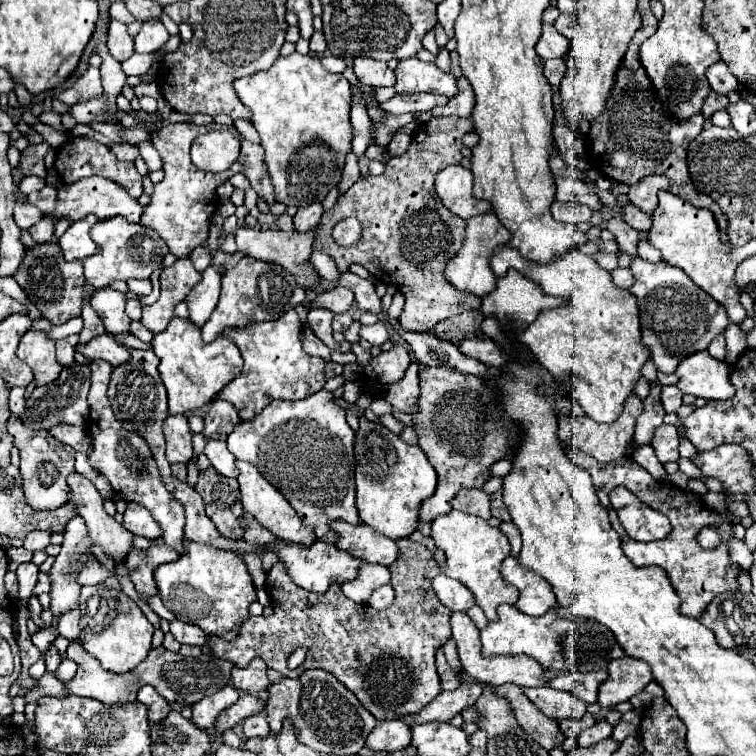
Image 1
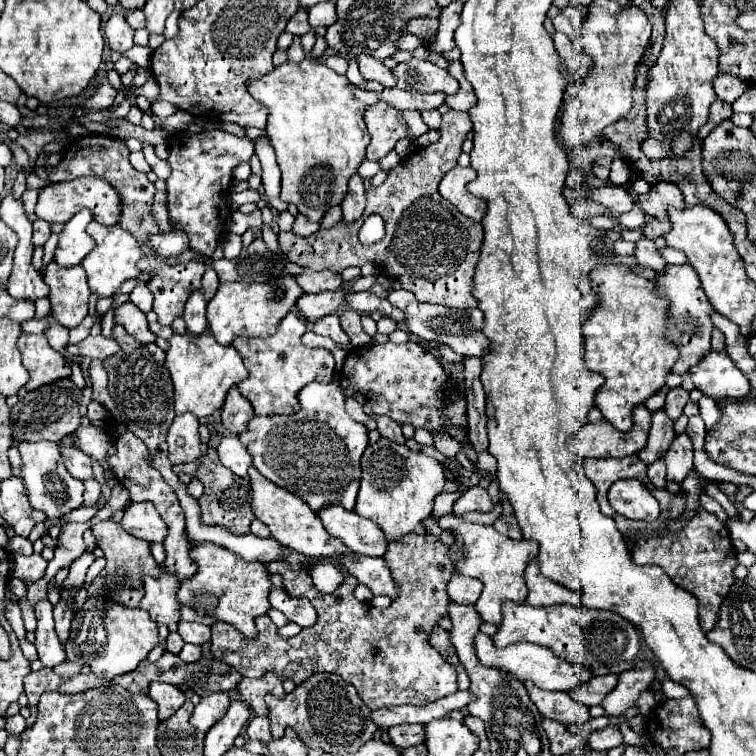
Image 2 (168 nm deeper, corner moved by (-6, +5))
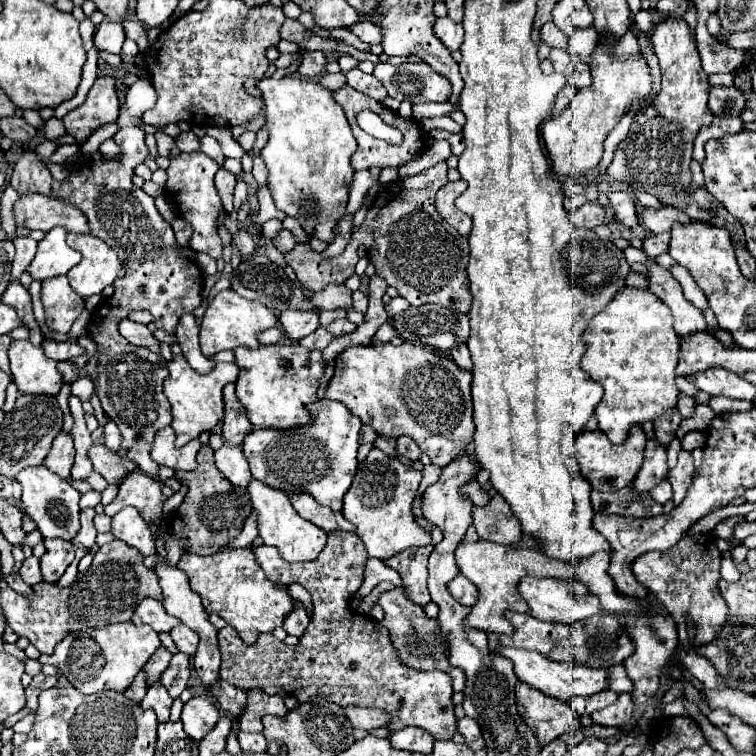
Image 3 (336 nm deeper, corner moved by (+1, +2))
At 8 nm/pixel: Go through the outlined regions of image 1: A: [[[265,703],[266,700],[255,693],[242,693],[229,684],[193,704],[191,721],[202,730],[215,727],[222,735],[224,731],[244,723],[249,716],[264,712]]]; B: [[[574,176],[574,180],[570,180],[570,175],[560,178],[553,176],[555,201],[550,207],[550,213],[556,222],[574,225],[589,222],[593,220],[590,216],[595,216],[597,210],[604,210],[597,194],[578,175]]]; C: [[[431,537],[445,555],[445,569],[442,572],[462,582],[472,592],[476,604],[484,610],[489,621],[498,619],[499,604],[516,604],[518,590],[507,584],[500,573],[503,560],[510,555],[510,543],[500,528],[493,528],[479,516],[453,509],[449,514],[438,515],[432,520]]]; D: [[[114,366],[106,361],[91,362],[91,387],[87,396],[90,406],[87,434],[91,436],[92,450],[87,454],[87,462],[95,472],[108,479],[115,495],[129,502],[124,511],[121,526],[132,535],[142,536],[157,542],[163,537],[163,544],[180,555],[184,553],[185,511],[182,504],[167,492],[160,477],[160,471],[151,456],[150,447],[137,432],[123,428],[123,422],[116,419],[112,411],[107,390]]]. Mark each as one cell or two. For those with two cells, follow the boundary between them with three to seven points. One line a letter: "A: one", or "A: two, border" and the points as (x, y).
A: two, border (242, 693), (217, 716), (213, 724), (214, 726)
B: two, border (555, 201), (581, 202), (594, 213)
C: one
D: two, border (129, 502), (140, 503), (149, 512), (161, 528), (161, 536)

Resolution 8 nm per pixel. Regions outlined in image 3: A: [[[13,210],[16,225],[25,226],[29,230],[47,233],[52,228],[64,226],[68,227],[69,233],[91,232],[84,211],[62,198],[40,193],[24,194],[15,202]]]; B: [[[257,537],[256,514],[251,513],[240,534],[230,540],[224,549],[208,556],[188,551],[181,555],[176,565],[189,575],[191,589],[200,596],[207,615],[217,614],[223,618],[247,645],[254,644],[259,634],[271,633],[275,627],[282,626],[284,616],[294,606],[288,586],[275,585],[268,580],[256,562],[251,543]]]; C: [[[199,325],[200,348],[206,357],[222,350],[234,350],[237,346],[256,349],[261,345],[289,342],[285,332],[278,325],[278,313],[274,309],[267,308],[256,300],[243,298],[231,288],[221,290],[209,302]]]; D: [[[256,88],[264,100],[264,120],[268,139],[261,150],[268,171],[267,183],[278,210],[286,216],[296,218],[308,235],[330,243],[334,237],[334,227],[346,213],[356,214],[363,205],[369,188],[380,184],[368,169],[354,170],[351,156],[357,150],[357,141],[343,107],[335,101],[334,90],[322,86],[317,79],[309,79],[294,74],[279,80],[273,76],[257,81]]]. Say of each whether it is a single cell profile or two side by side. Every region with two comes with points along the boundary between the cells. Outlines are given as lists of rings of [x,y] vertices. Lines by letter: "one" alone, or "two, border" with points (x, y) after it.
A: one
B: two, border (250, 547), (236, 547), (223, 549)
C: two, border (277, 325), (275, 324), (265, 329), (259, 335), (259, 342), (261, 344)
D: two, border (354, 170), (348, 188), (349, 195), (345, 208), (346, 212)

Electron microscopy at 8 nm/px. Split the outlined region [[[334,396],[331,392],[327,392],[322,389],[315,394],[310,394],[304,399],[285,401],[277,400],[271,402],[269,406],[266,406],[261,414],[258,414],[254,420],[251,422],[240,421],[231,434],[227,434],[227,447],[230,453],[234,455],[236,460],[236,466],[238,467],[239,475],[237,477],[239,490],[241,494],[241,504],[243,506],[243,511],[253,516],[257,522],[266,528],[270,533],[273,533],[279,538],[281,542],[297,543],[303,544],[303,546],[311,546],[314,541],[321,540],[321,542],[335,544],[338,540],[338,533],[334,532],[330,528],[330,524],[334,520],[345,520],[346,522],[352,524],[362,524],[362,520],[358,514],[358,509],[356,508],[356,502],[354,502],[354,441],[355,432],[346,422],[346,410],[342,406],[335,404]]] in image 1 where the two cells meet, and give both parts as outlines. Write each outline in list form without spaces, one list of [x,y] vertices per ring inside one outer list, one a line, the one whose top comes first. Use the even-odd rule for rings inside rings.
[[[322,389],[304,399],[277,400],[266,406],[251,422],[240,421],[231,434],[227,434],[227,447],[235,458],[251,462],[258,468],[280,494],[290,502],[302,522],[315,532],[317,540],[335,544],[338,533],[330,528],[334,520],[345,520],[352,524],[362,524],[354,502],[354,441],[355,432],[346,422],[346,410],[335,404],[331,392]]]
[[[236,460],[239,475],[237,477],[239,490],[241,494],[241,504],[243,511],[253,516],[257,522],[266,528],[270,533],[273,533],[281,542],[303,544],[303,546],[311,546],[317,540],[312,527],[302,522],[300,516],[294,511],[290,502],[280,494],[279,490],[274,488],[266,478],[262,476],[258,468],[255,468],[251,462]]]

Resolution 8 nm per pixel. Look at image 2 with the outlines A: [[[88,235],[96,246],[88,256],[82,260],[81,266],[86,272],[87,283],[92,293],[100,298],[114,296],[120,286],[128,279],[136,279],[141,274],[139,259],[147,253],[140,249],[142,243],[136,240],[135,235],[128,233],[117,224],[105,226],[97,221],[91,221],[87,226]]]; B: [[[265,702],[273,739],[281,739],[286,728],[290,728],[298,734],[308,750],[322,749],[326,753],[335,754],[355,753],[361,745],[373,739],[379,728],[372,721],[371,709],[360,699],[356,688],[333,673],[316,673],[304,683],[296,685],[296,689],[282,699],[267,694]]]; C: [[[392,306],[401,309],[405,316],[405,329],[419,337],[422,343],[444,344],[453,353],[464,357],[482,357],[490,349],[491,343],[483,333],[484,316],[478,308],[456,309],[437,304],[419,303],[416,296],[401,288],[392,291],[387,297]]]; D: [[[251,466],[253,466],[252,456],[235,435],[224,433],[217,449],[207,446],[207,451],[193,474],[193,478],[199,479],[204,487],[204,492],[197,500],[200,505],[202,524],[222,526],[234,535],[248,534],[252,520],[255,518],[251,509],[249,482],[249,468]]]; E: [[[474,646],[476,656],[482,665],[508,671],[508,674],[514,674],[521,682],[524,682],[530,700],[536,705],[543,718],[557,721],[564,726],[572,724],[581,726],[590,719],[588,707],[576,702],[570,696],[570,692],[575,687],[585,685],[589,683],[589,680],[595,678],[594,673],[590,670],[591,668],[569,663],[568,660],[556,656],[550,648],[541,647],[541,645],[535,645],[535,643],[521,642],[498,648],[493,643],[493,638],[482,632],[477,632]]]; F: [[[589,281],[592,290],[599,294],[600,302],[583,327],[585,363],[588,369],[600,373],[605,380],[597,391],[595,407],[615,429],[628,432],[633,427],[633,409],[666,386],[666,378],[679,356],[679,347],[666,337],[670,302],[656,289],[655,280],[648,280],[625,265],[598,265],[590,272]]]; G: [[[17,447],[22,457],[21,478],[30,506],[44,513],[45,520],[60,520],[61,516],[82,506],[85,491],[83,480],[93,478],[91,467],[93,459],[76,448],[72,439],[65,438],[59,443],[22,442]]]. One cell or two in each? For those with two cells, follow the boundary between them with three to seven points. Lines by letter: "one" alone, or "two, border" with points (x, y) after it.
A: one
B: one
C: one
D: two, border (217, 449), (216, 452), (219, 460), (230, 470), (248, 480)
E: two, border (524, 682), (533, 682), (540, 688), (547, 690), (569, 692)
F: one
G: two, border (59, 443), (58, 450), (65, 468), (74, 477), (82, 480)

